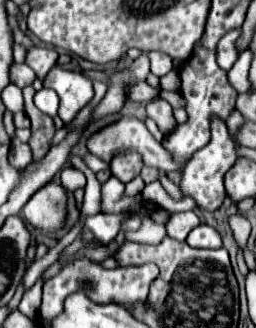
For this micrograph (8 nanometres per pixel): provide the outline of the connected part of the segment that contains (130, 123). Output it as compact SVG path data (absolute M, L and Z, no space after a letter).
M124 116L124 118L118 120L116 124L110 124L110 126L106 126L104 130L96 132L94 136L90 136L90 140L88 140L88 150L90 150L94 156L102 158L104 162L110 162L116 154L122 154L122 152L138 152L138 154L142 154L146 166L154 166L154 168L158 168L158 170L162 170L162 172L166 172L166 174L168 174L168 172L182 172L184 166L186 166L186 162L174 162L172 154L170 154L160 142L154 140L154 136L148 132L148 128L144 126L144 122L138 120L138 118L130 118L130 116Z

